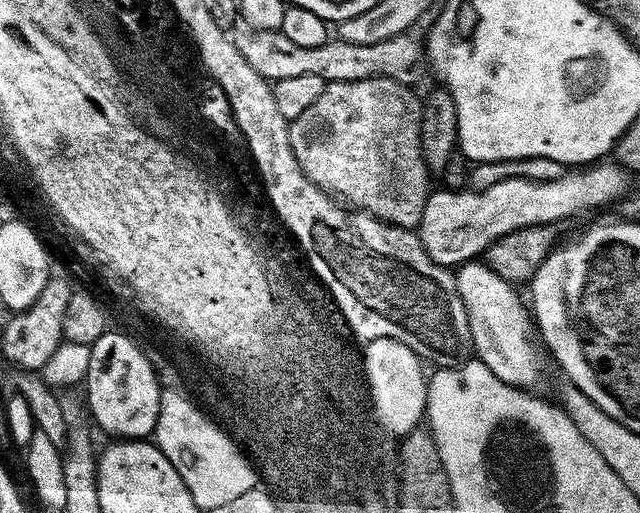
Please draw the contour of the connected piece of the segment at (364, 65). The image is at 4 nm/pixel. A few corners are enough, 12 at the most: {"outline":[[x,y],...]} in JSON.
{"outline":[[241,20],[234,47],[270,82],[388,78],[416,86],[423,45],[402,33],[374,45],[334,38],[302,48]]}

